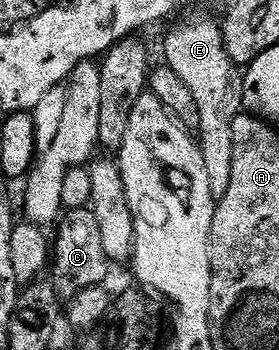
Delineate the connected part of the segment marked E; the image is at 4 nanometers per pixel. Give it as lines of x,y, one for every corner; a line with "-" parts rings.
185,20
177,24
165,36
164,63
191,90
199,108
199,143
203,154
203,166
207,166
207,182
211,182
211,194
220,198
227,194
231,182
231,122
243,112
242,69
227,54
223,46
220,23
213,20

